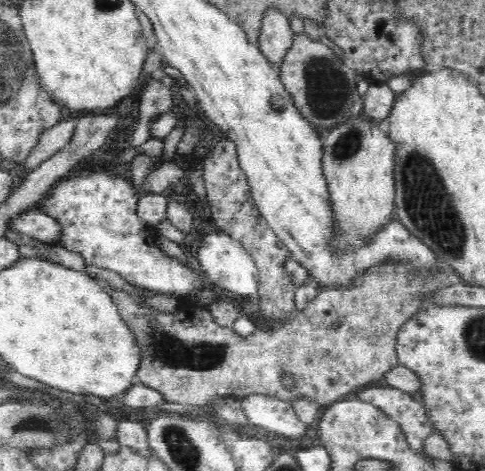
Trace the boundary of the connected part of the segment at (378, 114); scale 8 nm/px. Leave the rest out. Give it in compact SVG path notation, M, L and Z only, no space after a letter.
M387 84L370 85L368 92L363 95L362 115L386 123L398 96L399 94L392 91Z

